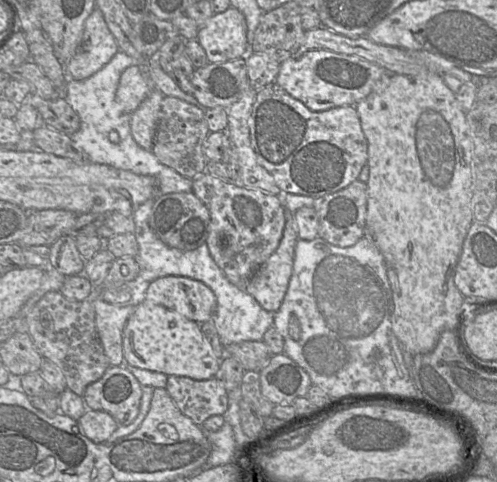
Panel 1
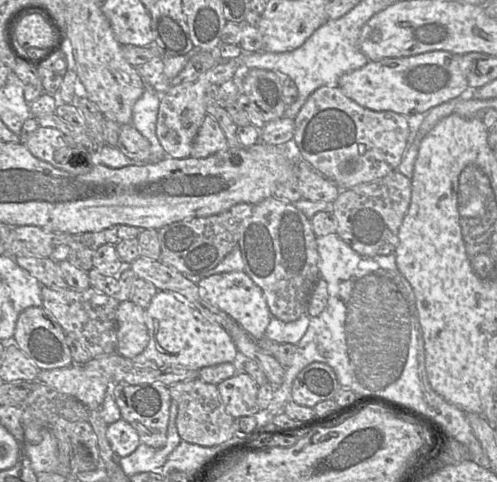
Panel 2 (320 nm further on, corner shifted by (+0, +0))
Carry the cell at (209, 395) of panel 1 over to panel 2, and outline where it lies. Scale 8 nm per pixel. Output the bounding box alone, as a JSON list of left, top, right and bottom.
[217,372,259,418]

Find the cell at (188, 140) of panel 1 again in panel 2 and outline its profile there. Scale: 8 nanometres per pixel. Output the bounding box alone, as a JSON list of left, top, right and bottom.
[191,114,228,158]

